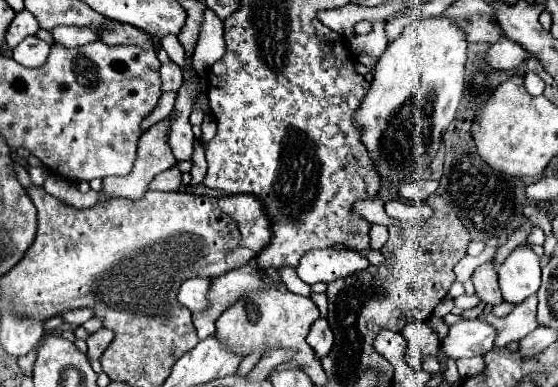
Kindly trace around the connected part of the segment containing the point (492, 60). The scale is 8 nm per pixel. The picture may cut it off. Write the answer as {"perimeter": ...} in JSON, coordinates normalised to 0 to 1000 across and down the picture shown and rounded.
{"perimeter":[[[898,93],[887,114],[880,114],[869,140],[873,171],[898,186],[923,186],[944,150],[944,129],[934,124],[927,109],[912,103],[909,93]]]}

